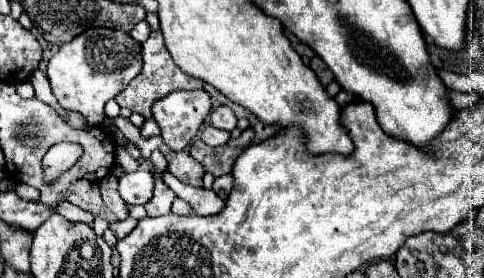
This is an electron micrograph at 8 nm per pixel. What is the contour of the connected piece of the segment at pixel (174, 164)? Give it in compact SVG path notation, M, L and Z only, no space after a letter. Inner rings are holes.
M168 151L168 171L178 177L182 183L188 183L192 187L202 187L204 169L202 165L188 153L188 151Z

